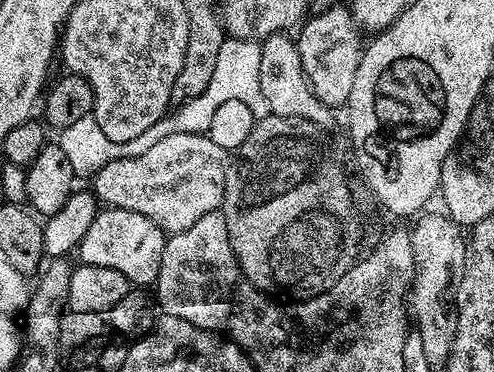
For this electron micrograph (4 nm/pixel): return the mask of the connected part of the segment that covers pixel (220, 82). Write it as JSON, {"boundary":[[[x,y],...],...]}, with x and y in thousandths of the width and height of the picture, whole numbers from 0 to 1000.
{"boundary":[[[460,97],[453,126],[445,126],[445,148],[437,156],[437,191],[429,191],[429,223],[421,223],[421,234],[413,234],[413,245],[405,245],[405,255],[362,280],[360,296],[354,290],[350,298],[338,301],[326,325],[312,333],[310,366],[314,371],[338,368],[350,358],[421,360],[437,288],[451,285],[462,266],[480,261],[490,263],[518,320],[549,312],[543,274],[534,266],[532,239],[526,234],[526,153],[528,118],[524,113]]]}

